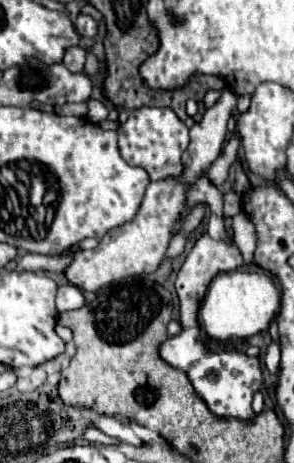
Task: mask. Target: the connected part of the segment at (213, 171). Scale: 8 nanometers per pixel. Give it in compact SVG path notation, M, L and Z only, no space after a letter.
M233 133L231 135L231 139L227 141L227 145L225 145L225 151L223 151L223 155L219 155L217 159L215 159L215 163L209 167L209 179L219 187L225 179L227 179L227 175L229 175L229 167L233 165L233 161L235 161L235 157L237 157L237 149L239 149L239 137L237 137L237 133Z

